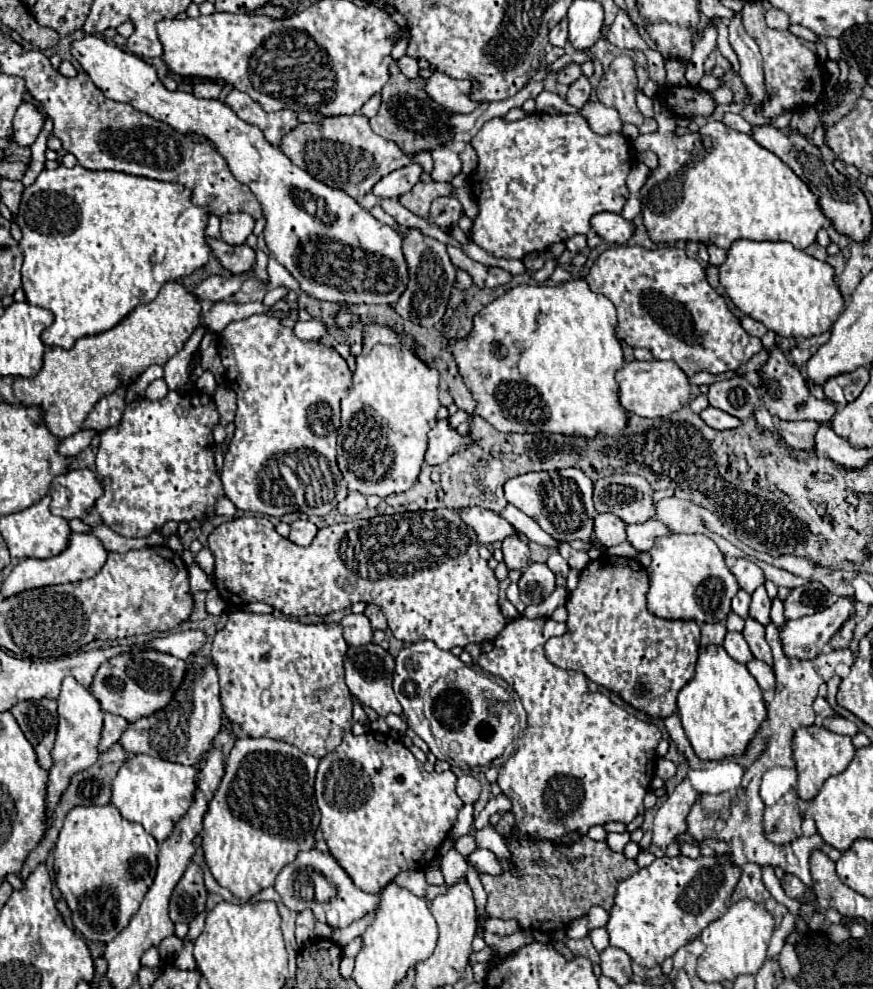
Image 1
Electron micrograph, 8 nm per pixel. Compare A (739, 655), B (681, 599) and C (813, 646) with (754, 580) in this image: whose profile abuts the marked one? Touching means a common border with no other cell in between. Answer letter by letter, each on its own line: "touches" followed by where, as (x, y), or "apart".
A: apart
B: touches (734, 576)
C: apart

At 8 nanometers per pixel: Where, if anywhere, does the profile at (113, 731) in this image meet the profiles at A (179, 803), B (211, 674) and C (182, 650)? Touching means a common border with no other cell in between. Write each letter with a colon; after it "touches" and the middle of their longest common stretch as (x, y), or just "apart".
A: apart
B: touches (123, 732)
C: apart

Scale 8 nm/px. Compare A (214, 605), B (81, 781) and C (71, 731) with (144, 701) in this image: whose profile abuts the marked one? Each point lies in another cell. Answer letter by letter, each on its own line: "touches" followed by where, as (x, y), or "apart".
A: apart
B: apart
C: touches (96, 699)

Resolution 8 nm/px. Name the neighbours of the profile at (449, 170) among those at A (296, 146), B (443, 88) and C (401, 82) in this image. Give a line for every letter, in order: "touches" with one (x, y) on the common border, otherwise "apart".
A: touches (433, 162)
B: apart
C: touches (439, 147)

